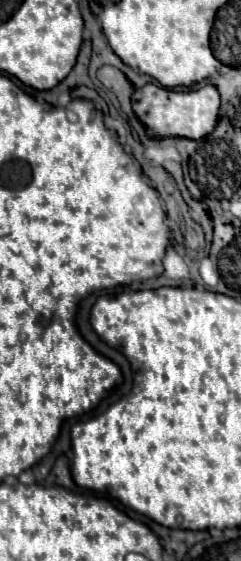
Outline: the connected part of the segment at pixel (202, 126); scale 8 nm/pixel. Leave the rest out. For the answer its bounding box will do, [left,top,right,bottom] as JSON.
[132,84,220,140]

